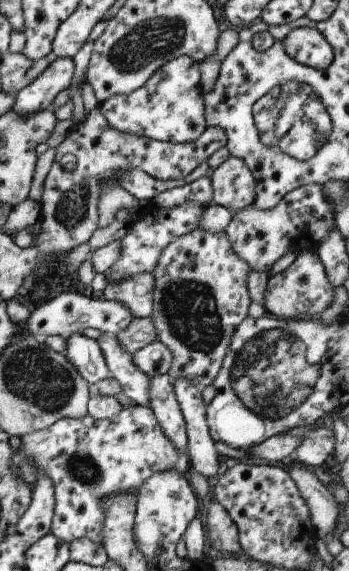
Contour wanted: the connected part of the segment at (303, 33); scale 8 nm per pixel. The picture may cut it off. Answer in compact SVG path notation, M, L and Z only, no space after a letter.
M308 26L294 28L282 39L284 53L300 65L323 70L332 61L333 53L323 35Z

